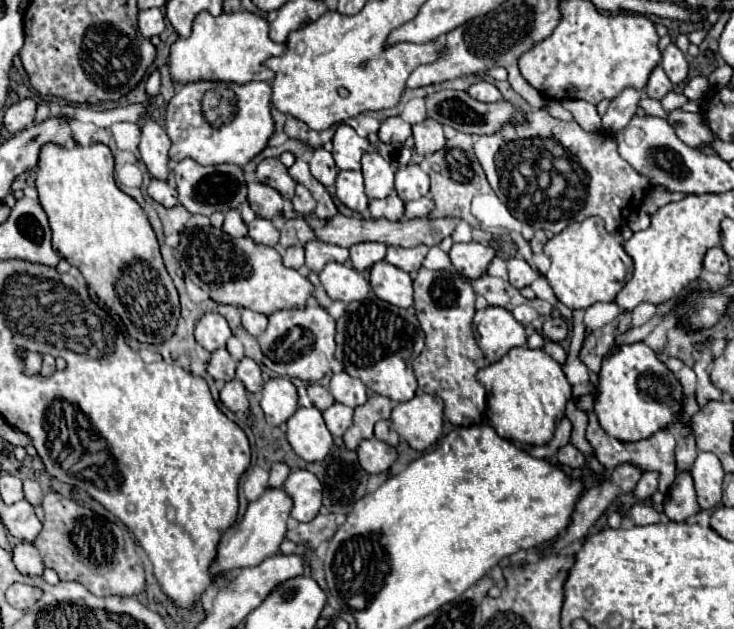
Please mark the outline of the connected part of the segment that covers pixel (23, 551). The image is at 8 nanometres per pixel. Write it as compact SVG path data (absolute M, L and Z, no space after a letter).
M22 543L14 547L14 565L22 575L42 575L44 573L44 563L38 553L38 549L30 543Z

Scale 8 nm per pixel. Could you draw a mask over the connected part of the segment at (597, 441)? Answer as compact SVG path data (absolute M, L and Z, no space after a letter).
M586 411L588 415L588 429L586 429L586 439L588 443L592 445L594 449L594 455L596 459L610 471L618 465L634 465L638 467L642 473L648 473L648 471L654 471L658 473L658 491L660 493L666 493L668 487L674 483L674 477L676 477L676 463L674 463L674 449L676 449L676 441L674 441L674 435L672 435L672 427L664 427L660 429L658 433L654 433L652 437L644 439L644 441L638 441L638 443L622 443L618 439L612 439L600 425L598 425L598 419L596 419L596 413L594 411Z

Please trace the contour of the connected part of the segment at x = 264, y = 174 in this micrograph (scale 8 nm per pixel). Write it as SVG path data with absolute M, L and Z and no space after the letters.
M264 159L256 169L256 181L274 187L284 199L294 197L294 179L288 175L288 169L280 163L280 159Z

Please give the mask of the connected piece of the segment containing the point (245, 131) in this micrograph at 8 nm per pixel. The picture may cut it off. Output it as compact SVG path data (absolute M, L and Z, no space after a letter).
M250 81L246 85L236 83L225 85L234 93L238 93L238 113L234 115L234 121L230 121L230 125L222 125L219 128L213 128L202 117L202 93L221 89L221 82L186 83L182 91L170 99L166 107L166 133L172 141L168 155L172 161L182 161L190 157L200 165L232 163L242 167L268 145L268 139L274 131L274 121L270 115L270 93L272 93L270 85L264 81Z

